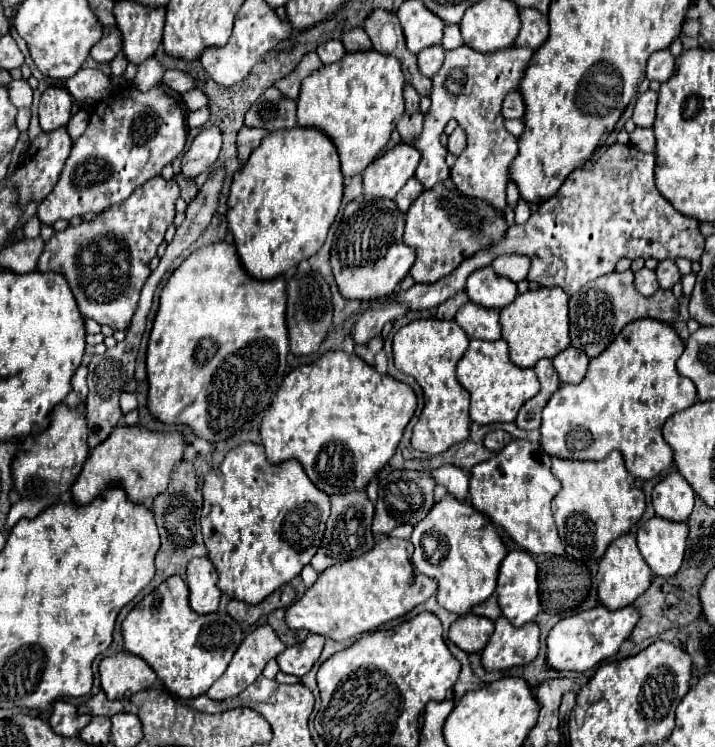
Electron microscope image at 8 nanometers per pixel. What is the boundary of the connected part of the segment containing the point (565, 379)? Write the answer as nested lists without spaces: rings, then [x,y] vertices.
[[[568,346],[564,352],[554,356],[552,362],[562,384],[580,384],[582,378],[586,376],[590,358],[584,352]]]

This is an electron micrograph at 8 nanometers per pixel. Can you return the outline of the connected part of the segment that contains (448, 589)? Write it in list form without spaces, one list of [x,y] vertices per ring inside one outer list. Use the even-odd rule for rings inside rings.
[[[454,496],[442,498],[430,514],[414,526],[412,532],[412,544],[414,544],[414,556],[412,562],[418,572],[438,580],[438,604],[444,606],[448,612],[454,612],[458,616],[470,612],[472,606],[482,604],[496,588],[498,568],[500,562],[506,556],[506,546],[502,544],[494,524],[490,518],[486,518],[482,512],[476,512],[468,502],[460,502]],[[424,534],[438,534],[448,544],[448,554],[440,564],[430,564],[424,550],[422,550],[422,538]]]

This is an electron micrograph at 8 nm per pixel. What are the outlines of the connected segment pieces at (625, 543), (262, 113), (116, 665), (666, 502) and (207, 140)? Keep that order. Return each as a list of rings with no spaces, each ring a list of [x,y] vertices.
[[[624,534],[608,546],[606,554],[600,560],[596,580],[598,580],[598,600],[600,600],[600,604],[604,604],[610,610],[630,606],[640,594],[644,594],[648,590],[648,586],[652,582],[652,572],[638,552],[634,534]]]
[[[268,88],[248,110],[246,124],[268,132],[296,126],[296,100],[284,98],[280,90]]]
[[[118,652],[102,658],[100,666],[102,690],[112,700],[128,700],[132,694],[154,686],[156,672],[138,656]]]
[[[670,472],[652,490],[652,504],[656,516],[672,522],[686,522],[694,508],[694,500],[696,494],[680,472]]]
[[[216,126],[204,128],[190,144],[182,158],[182,176],[186,180],[194,180],[198,174],[210,170],[220,154],[222,136]]]

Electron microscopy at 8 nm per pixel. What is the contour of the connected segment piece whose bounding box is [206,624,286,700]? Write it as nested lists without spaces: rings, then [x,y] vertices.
[[[260,626],[238,646],[228,670],[210,686],[206,696],[210,700],[226,700],[246,690],[264,670],[266,662],[284,652],[282,640],[272,626]]]

